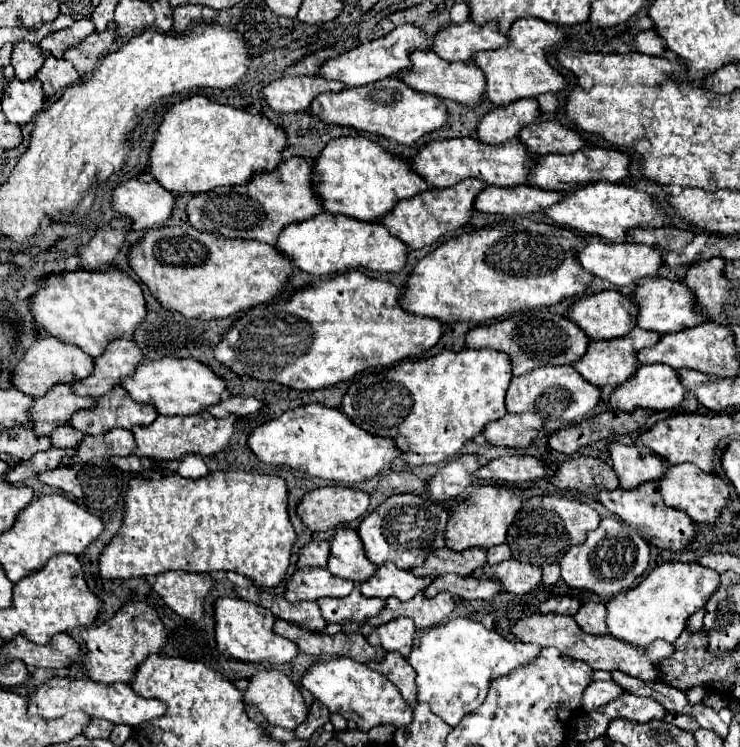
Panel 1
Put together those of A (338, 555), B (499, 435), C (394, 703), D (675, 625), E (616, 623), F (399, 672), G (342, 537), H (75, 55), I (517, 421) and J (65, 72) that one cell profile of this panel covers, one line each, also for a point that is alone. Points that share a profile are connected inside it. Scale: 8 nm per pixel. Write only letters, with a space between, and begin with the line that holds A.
A G
B I
C
D E
F
H
J

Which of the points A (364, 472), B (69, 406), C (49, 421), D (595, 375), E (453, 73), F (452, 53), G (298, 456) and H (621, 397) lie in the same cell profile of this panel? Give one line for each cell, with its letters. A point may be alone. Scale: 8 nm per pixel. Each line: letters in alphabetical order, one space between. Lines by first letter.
A G
B C
D
E
F
H

